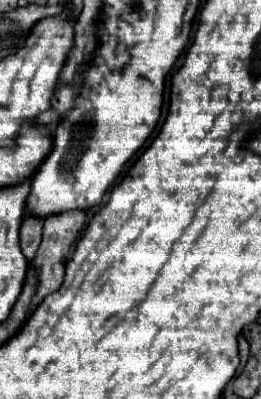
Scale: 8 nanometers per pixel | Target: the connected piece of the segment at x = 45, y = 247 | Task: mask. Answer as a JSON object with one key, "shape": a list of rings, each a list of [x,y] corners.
{"shape":[[[68,210],[68,212],[60,212],[60,214],[46,216],[46,220],[44,220],[44,238],[42,238],[42,244],[40,244],[34,260],[32,260],[32,264],[40,272],[40,284],[38,284],[36,296],[32,300],[32,308],[36,308],[40,304],[40,300],[44,300],[44,296],[48,296],[48,292],[56,292],[62,286],[66,260],[70,256],[70,250],[72,250],[74,242],[80,236],[82,228],[88,222],[86,216],[88,216],[88,210]]]}

